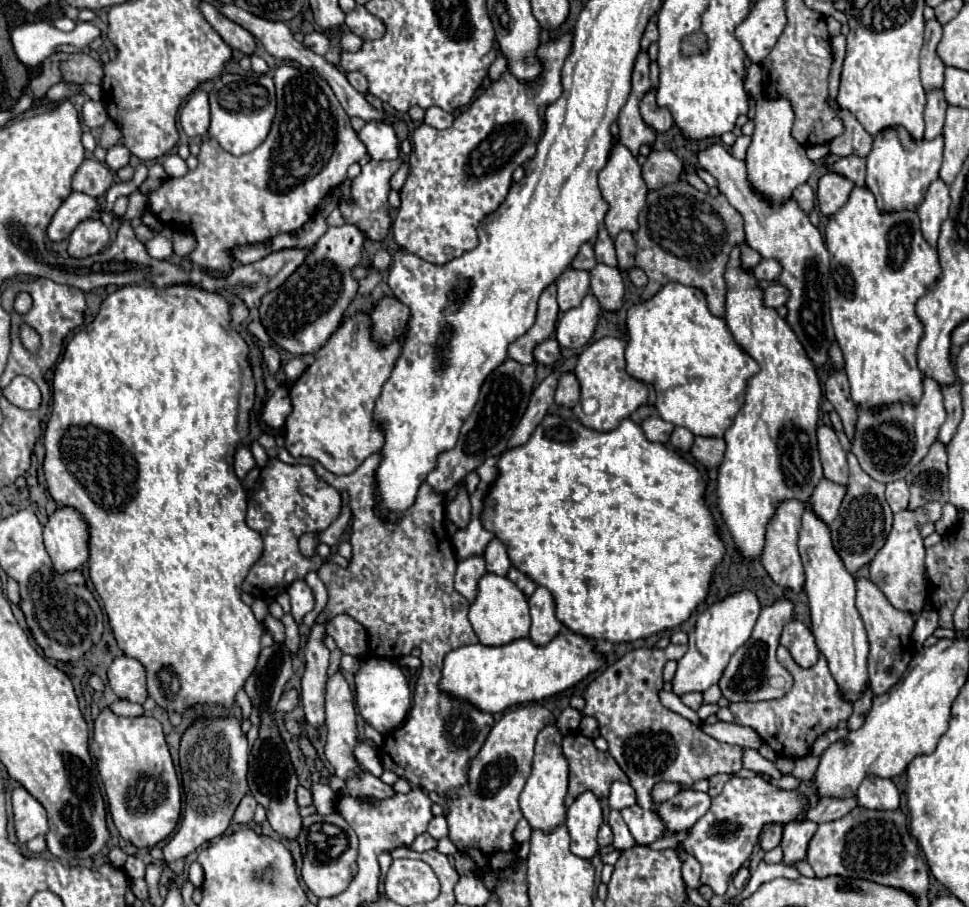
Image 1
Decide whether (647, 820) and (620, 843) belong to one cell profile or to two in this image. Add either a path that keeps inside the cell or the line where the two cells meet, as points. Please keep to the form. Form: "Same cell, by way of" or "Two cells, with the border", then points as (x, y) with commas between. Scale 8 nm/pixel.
Two cells, with the border (620, 811), (621, 816), (624, 818), (624, 821), (626, 822), (628, 829), (630, 830), (630, 833), (632, 833), (634, 839), (636, 839), (637, 844)

